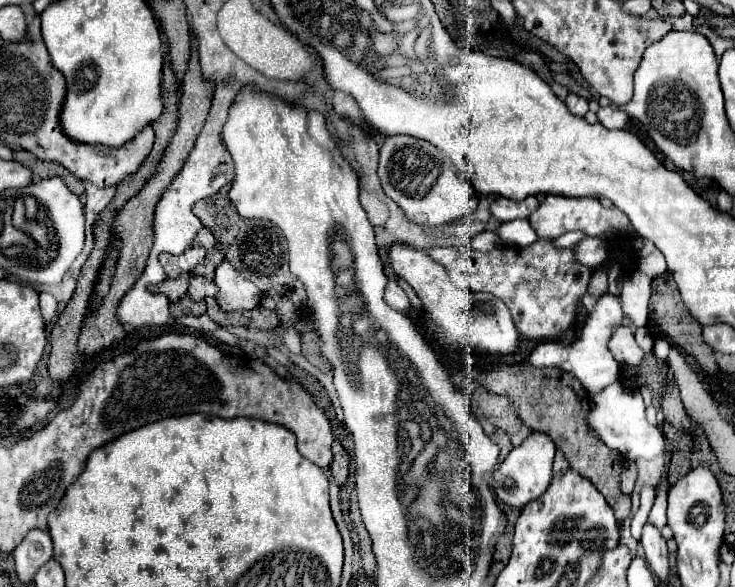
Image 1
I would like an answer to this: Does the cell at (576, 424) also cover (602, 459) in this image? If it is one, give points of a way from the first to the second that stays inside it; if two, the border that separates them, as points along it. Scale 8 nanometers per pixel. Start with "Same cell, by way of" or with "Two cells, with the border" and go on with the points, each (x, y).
Same cell, by way of (581, 429)

